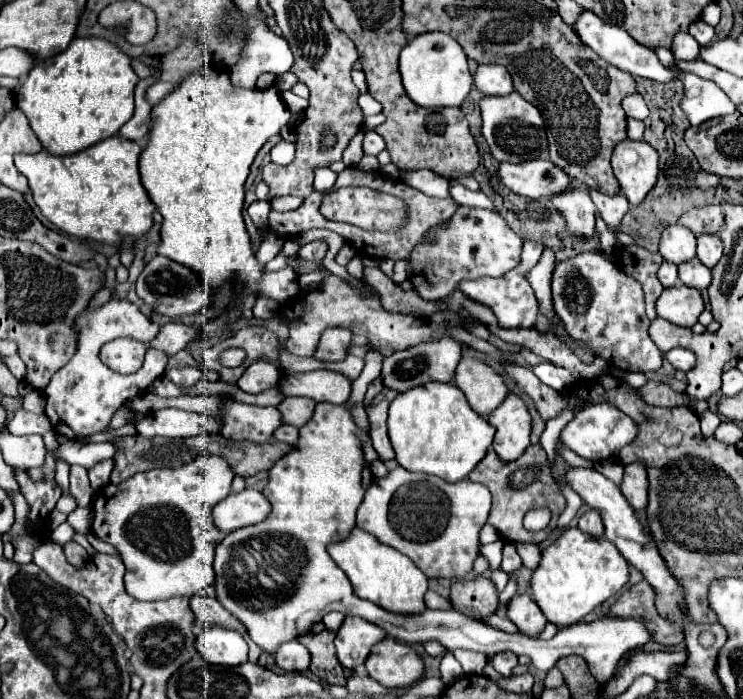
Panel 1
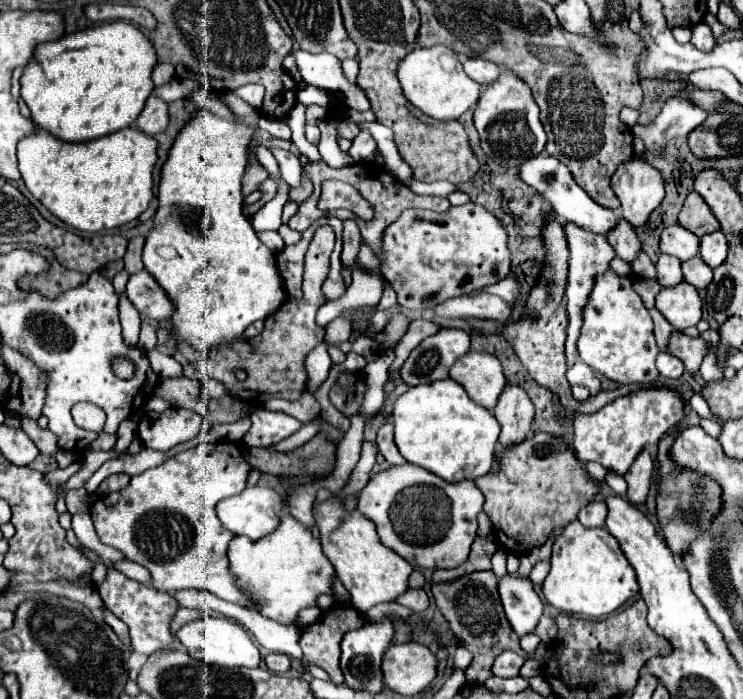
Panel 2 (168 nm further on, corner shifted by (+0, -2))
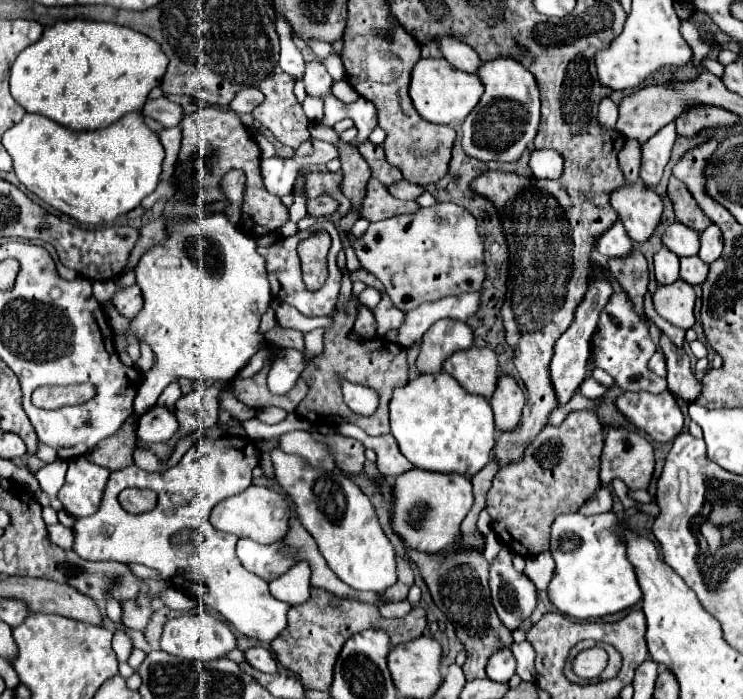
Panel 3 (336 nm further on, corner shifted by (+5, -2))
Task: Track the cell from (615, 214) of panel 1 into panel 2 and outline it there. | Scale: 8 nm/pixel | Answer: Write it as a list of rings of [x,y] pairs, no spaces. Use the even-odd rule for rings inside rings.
[[[618,219],[618,223],[608,231],[606,237],[608,237],[608,243],[614,247],[614,251],[624,261],[632,261],[640,251],[640,241],[634,233],[634,227],[630,227],[626,219]]]

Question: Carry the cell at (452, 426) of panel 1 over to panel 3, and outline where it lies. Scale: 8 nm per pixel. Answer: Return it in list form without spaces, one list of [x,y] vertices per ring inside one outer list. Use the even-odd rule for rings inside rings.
[[[423,373],[393,391],[391,433],[401,453],[419,469],[459,473],[471,479],[487,463],[495,445],[493,411],[487,399],[467,393],[449,373]]]

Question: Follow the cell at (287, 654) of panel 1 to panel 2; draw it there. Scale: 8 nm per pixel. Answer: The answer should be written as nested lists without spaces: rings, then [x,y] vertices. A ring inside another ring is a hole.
[[[270,653],[270,655],[266,655],[264,661],[266,661],[266,667],[274,673],[286,673],[292,667],[292,659],[284,653]]]

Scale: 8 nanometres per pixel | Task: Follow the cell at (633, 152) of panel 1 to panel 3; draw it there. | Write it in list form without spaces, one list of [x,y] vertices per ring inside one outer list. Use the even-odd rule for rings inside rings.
[[[639,181],[631,187],[623,185],[619,191],[613,191],[611,207],[617,211],[619,221],[635,243],[643,243],[653,235],[663,213],[661,197]]]

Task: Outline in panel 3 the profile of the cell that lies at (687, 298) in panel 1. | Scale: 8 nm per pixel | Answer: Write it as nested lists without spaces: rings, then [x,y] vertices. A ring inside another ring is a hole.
[[[677,279],[669,285],[659,285],[653,295],[653,303],[657,313],[681,329],[691,329],[695,323],[693,307],[695,307],[695,291],[689,283]]]

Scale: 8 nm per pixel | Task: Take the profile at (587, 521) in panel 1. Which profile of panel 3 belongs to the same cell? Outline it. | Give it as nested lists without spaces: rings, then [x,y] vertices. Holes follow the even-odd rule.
[[[601,485],[599,491],[595,491],[595,495],[591,495],[591,499],[579,509],[579,513],[583,515],[599,515],[599,513],[607,513],[613,507],[613,495],[609,491],[607,485]]]

